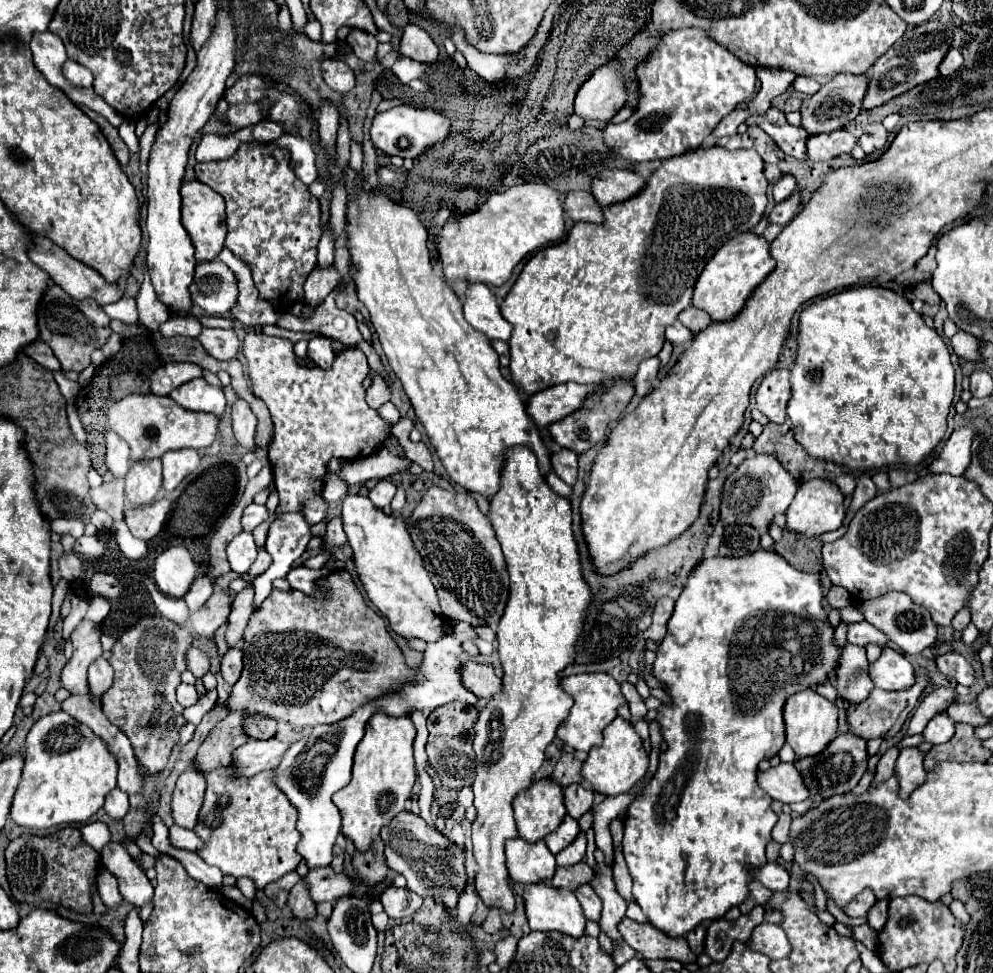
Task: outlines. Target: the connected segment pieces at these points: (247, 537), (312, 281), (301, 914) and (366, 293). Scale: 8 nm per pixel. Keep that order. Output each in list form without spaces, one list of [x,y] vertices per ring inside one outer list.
[[[240,532],[226,548],[228,554],[228,562],[232,572],[236,574],[246,574],[248,568],[252,566],[252,562],[256,560],[256,544],[252,534]]]
[[[332,266],[328,268],[314,268],[304,284],[304,294],[306,294],[306,302],[308,306],[316,308],[324,302],[324,298],[340,284],[342,276],[338,274],[338,270]]]
[[[298,882],[292,890],[290,890],[290,896],[288,896],[288,906],[294,914],[294,918],[300,918],[300,920],[310,920],[316,916],[316,904],[312,902],[310,894],[308,894],[308,888],[304,882]]]
[[[348,168],[348,250],[350,258],[358,262],[358,272],[354,274],[358,300],[368,308],[388,364],[402,382],[402,388],[416,412],[416,418],[424,426],[430,444],[434,446],[450,480],[454,484],[460,484],[468,492],[476,492],[482,494],[486,500],[492,500],[492,496],[500,490],[504,452],[514,446],[530,448],[540,462],[542,476],[546,476],[552,468],[552,462],[550,452],[542,442],[540,430],[536,428],[536,424],[532,424],[516,388],[500,374],[498,354],[490,346],[490,340],[466,322],[460,298],[456,298],[452,288],[432,268],[430,252],[426,246],[426,228],[422,226],[418,216],[410,212],[410,208],[396,206],[384,194],[370,194],[368,190],[362,190],[362,194],[356,196],[354,180],[356,174]]]

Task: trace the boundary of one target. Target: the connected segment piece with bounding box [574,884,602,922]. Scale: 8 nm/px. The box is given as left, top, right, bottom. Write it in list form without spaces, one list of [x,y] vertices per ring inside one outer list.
[[[584,884],[584,886],[580,886],[580,890],[576,890],[574,894],[576,894],[576,898],[580,900],[580,904],[582,904],[582,908],[584,908],[586,918],[588,918],[588,920],[598,922],[598,920],[600,920],[602,906],[600,906],[600,898],[598,898],[598,894],[592,890],[592,886]]]

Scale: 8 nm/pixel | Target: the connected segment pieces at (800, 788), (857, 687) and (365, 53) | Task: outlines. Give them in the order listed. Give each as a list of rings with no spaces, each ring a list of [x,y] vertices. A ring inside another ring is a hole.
[[[780,762],[778,766],[760,772],[758,784],[774,800],[780,800],[784,804],[802,802],[808,798],[808,788],[804,786],[804,780],[800,778],[800,772],[796,772],[796,766],[792,762]]]
[[[846,644],[842,650],[838,674],[838,696],[848,700],[850,704],[860,704],[874,688],[874,682],[868,676],[868,660],[866,650],[860,646]]]
[[[352,28],[346,42],[352,46],[354,54],[360,58],[360,60],[376,60],[376,38],[368,32],[362,32],[362,30],[356,30]]]

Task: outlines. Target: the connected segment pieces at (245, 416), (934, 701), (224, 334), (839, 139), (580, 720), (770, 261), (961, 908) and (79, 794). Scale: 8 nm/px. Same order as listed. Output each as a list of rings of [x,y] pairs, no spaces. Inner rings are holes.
[[[238,398],[234,404],[232,404],[232,420],[234,420],[234,436],[236,440],[246,446],[246,448],[252,448],[256,446],[254,442],[254,436],[256,436],[256,416],[252,414],[250,406],[246,400]]]
[[[938,686],[934,688],[930,694],[924,696],[924,700],[918,704],[918,708],[912,714],[912,720],[908,724],[906,736],[914,736],[914,734],[922,734],[922,730],[926,728],[926,724],[930,722],[930,718],[934,718],[936,714],[946,712],[946,708],[956,700],[956,690],[954,686]]]
[[[204,328],[200,332],[200,344],[204,350],[214,356],[216,360],[228,362],[238,358],[238,336],[234,330],[222,330],[222,328]]]
[[[836,130],[830,136],[810,136],[806,142],[810,160],[830,160],[842,154],[850,154],[856,146],[856,138],[846,130]]]
[[[572,674],[562,678],[562,688],[574,698],[574,706],[564,726],[556,730],[556,736],[574,750],[588,752],[590,748],[600,746],[602,730],[618,716],[618,708],[628,704],[624,694],[620,692],[620,684],[610,674]]]
[[[752,232],[740,234],[740,238],[732,238],[726,242],[710,260],[708,266],[700,272],[692,292],[692,306],[710,314],[714,322],[726,322],[736,318],[748,302],[750,294],[766,280],[766,276],[776,268],[774,258],[770,256],[770,244]]]
[[[953,900],[949,905],[951,912],[960,920],[963,925],[966,925],[970,920],[970,915],[967,913],[965,906],[959,900]]]
[[[64,710],[48,714],[36,720],[28,732],[22,778],[14,794],[10,816],[14,822],[30,828],[50,828],[56,824],[74,824],[74,822],[82,824],[104,806],[106,794],[116,788],[116,774],[118,774],[118,760],[108,750],[108,744],[100,736],[96,736],[86,724],[78,722]]]

